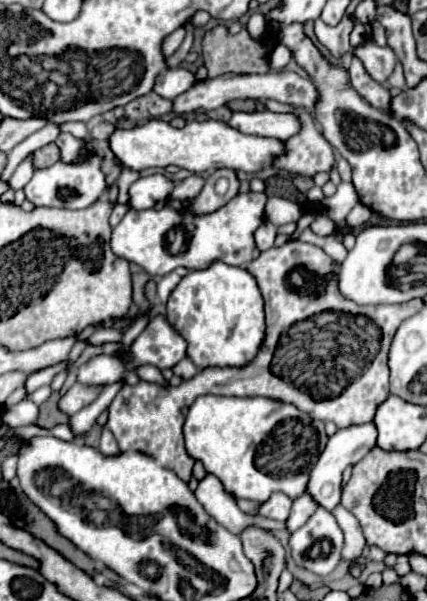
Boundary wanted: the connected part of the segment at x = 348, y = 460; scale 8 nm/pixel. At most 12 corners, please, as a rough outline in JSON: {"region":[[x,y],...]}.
{"region":[[375,424],[337,430],[309,470],[321,508],[341,500],[341,474],[377,440]]}

